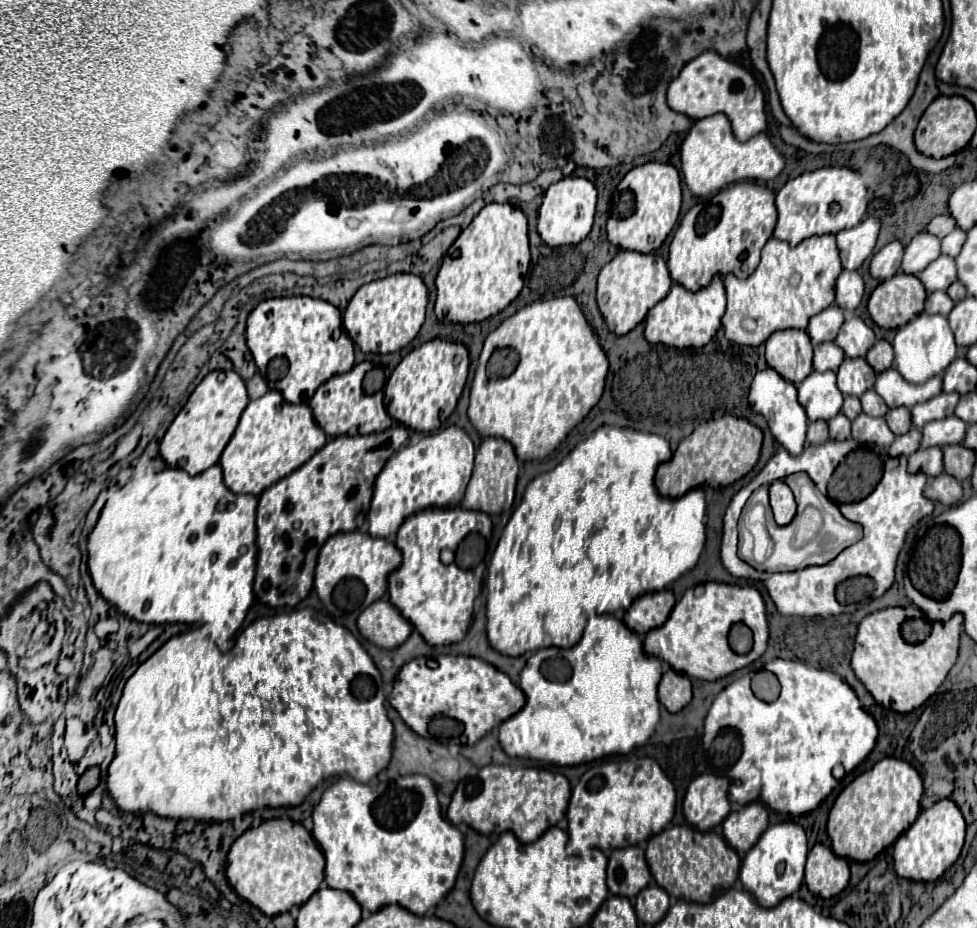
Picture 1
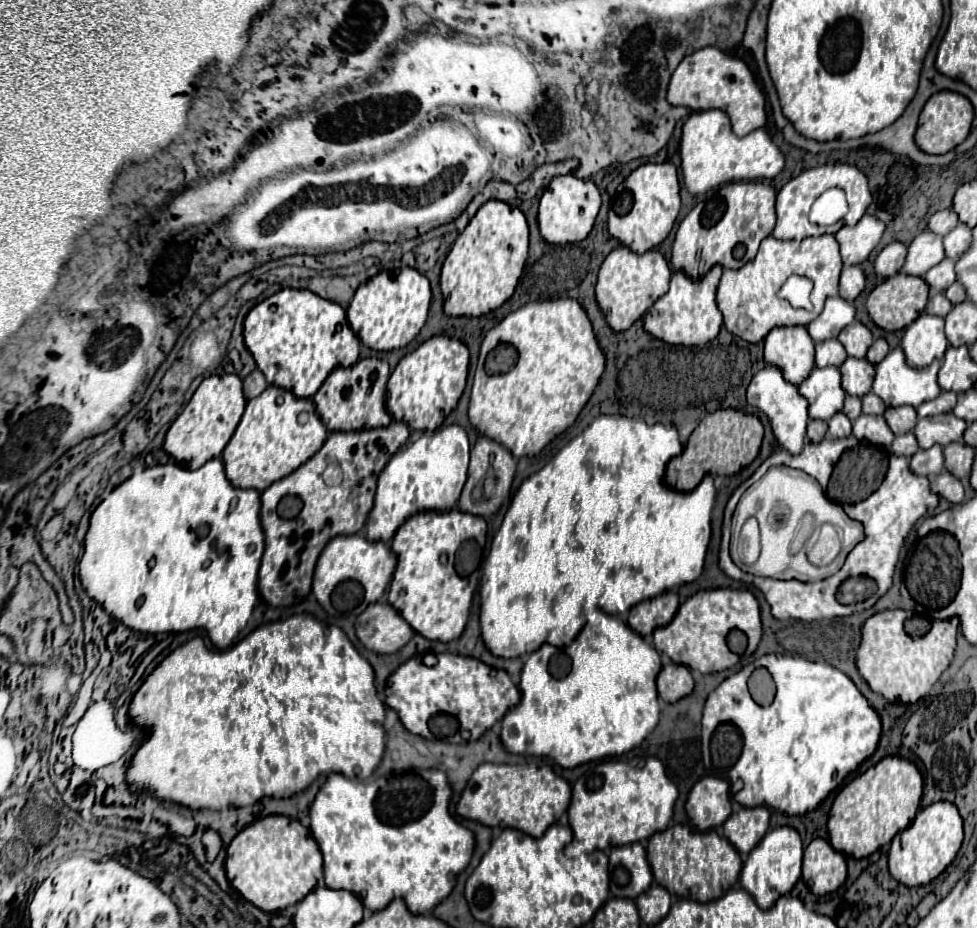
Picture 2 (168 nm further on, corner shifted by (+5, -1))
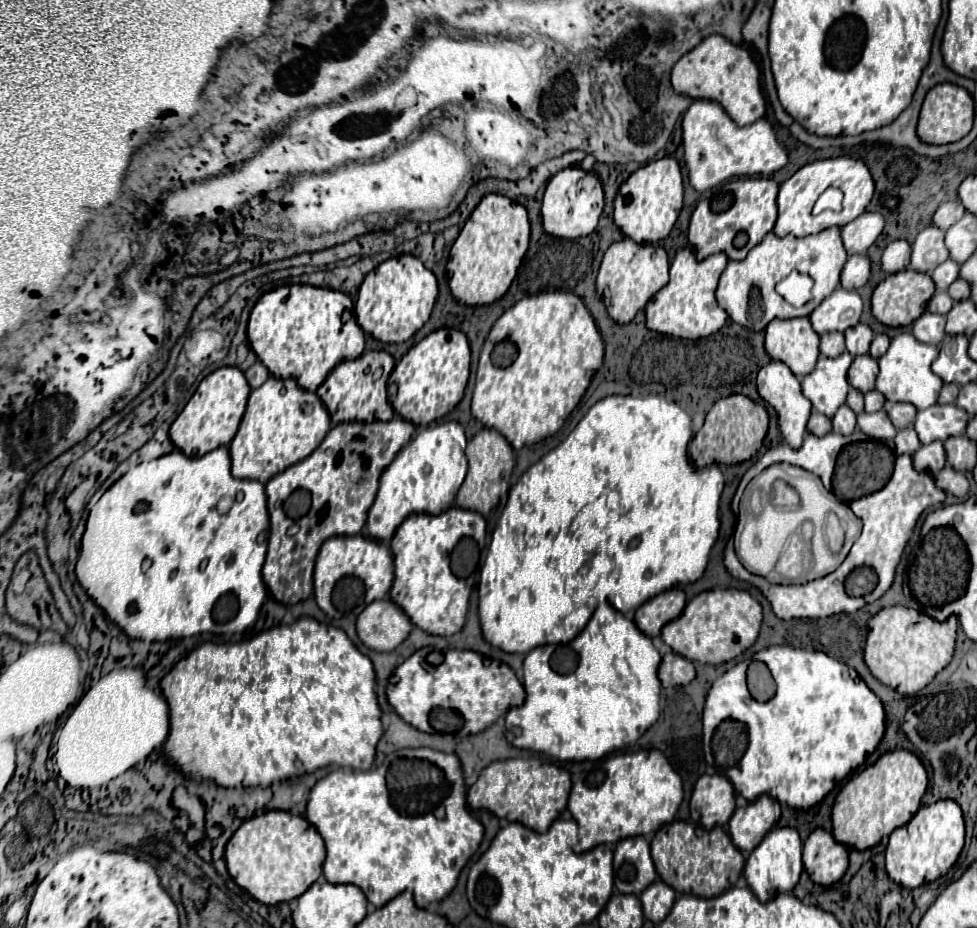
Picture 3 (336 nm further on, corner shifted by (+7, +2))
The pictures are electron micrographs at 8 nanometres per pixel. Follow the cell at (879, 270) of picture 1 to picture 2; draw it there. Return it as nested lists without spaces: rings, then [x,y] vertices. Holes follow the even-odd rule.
[[[894,241],[878,253],[876,263],[874,263],[874,271],[880,277],[892,277],[904,267],[904,261],[906,261],[906,247],[902,243]]]

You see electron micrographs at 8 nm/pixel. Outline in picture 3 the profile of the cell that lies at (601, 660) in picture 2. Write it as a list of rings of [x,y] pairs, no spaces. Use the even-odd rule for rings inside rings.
[[[600,602],[594,616],[590,618],[588,626],[568,644],[564,646],[538,646],[534,648],[532,652],[528,652],[526,660],[524,660],[524,690],[526,690],[526,700],[522,706],[518,708],[512,708],[508,714],[506,714],[506,738],[512,746],[516,748],[526,748],[526,750],[536,750],[536,752],[544,752],[544,754],[550,754],[550,756],[556,756],[560,760],[596,760],[596,758],[604,758],[606,754],[612,754],[616,750],[622,750],[624,746],[628,744],[634,744],[660,716],[660,680],[658,680],[658,664],[660,664],[662,656],[660,652],[654,648],[652,640],[642,634],[632,620],[624,618],[616,608],[612,608],[608,602]],[[518,726],[520,728],[520,734],[516,736],[512,732],[512,728]]]

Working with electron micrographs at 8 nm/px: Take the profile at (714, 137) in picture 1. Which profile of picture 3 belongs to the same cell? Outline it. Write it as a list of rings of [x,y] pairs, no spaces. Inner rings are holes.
[[[694,100],[682,118],[682,146],[690,186],[704,192],[732,176],[756,176],[778,172],[788,162],[788,152],[778,144],[772,126],[760,118],[748,126],[734,126],[718,102]]]

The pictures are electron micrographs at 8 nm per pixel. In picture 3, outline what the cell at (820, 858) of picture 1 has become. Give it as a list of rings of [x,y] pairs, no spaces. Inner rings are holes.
[[[818,828],[804,842],[802,862],[812,882],[830,886],[836,884],[848,868],[848,848]]]

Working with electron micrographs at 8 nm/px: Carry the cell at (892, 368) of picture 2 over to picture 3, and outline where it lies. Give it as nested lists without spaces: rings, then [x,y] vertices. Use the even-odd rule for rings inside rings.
[[[898,334],[892,342],[890,348],[884,356],[878,358],[880,374],[876,378],[876,390],[884,394],[886,400],[890,402],[910,402],[918,410],[924,410],[932,404],[936,404],[940,388],[942,388],[942,378],[932,372],[932,362],[936,360],[938,348],[930,344],[918,342],[912,334]]]

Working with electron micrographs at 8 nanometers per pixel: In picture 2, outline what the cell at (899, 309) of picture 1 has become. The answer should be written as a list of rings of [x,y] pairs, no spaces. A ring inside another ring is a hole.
[[[898,273],[870,293],[868,313],[878,327],[898,331],[908,327],[924,311],[928,293],[930,285],[922,277]]]

